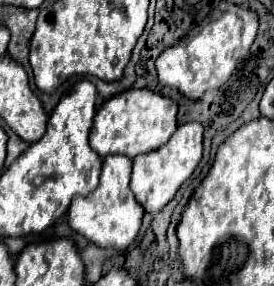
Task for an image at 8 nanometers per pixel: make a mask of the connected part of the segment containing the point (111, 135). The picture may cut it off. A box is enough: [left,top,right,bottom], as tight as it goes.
[90,88,178,158]

